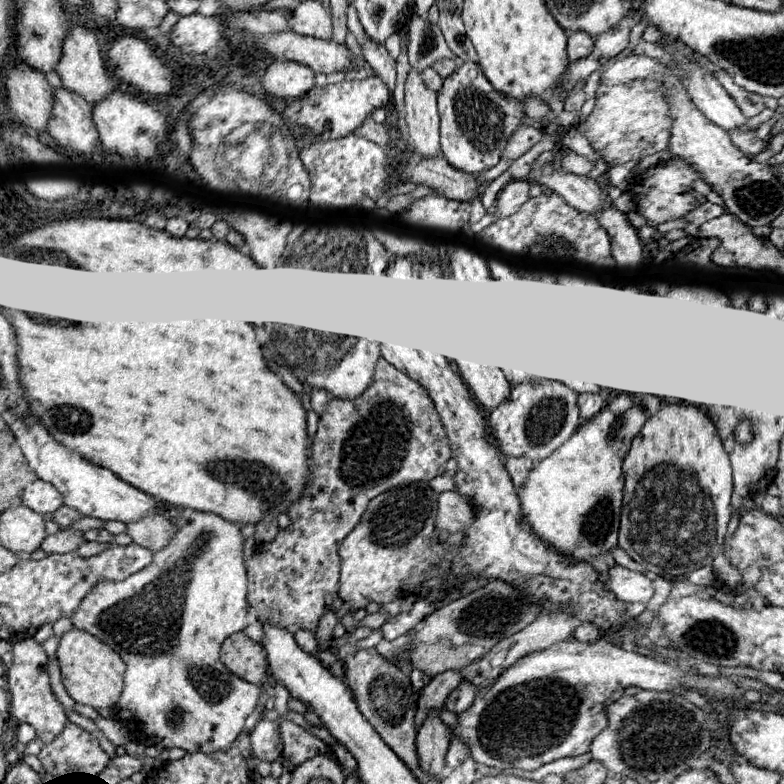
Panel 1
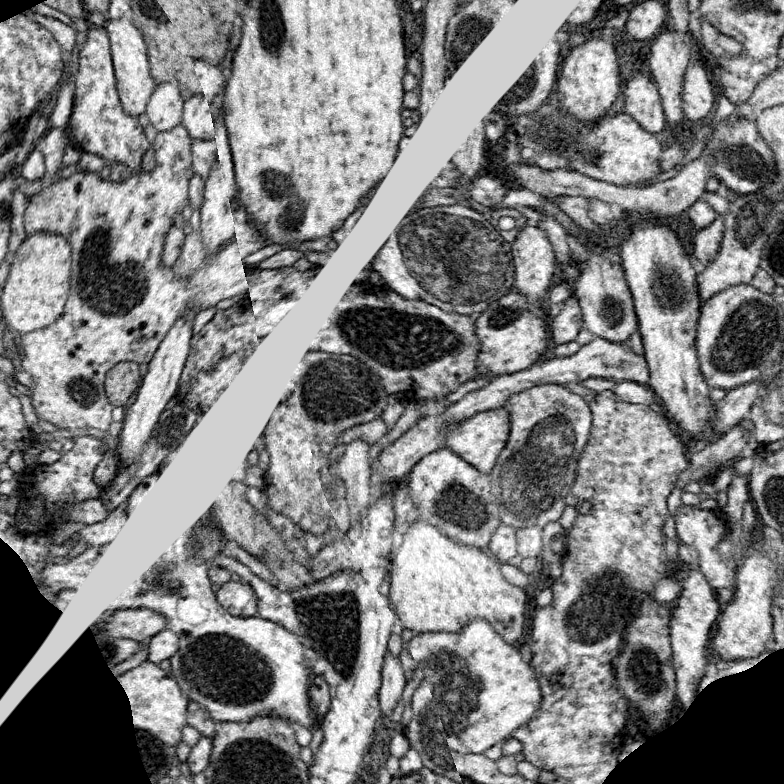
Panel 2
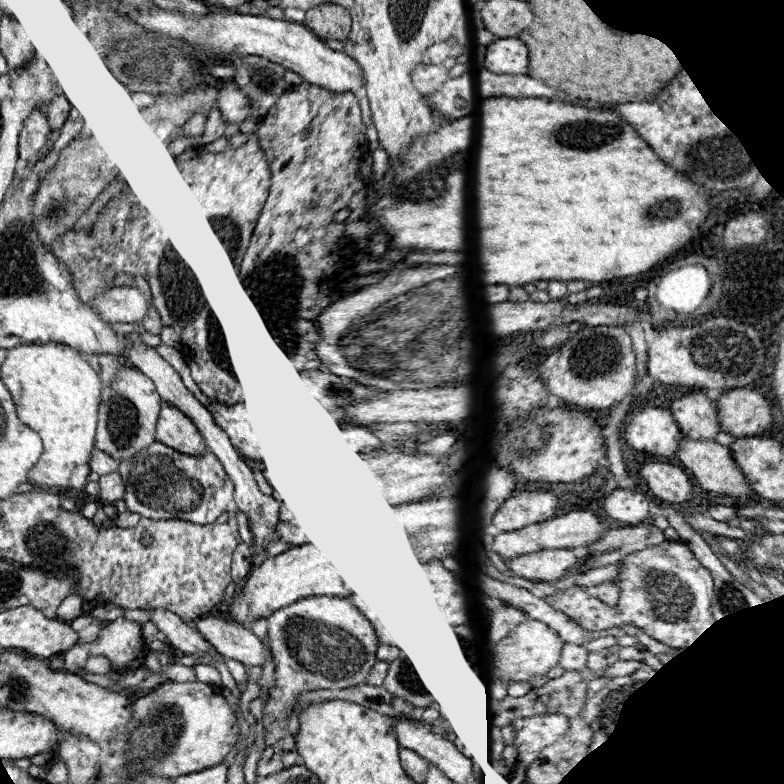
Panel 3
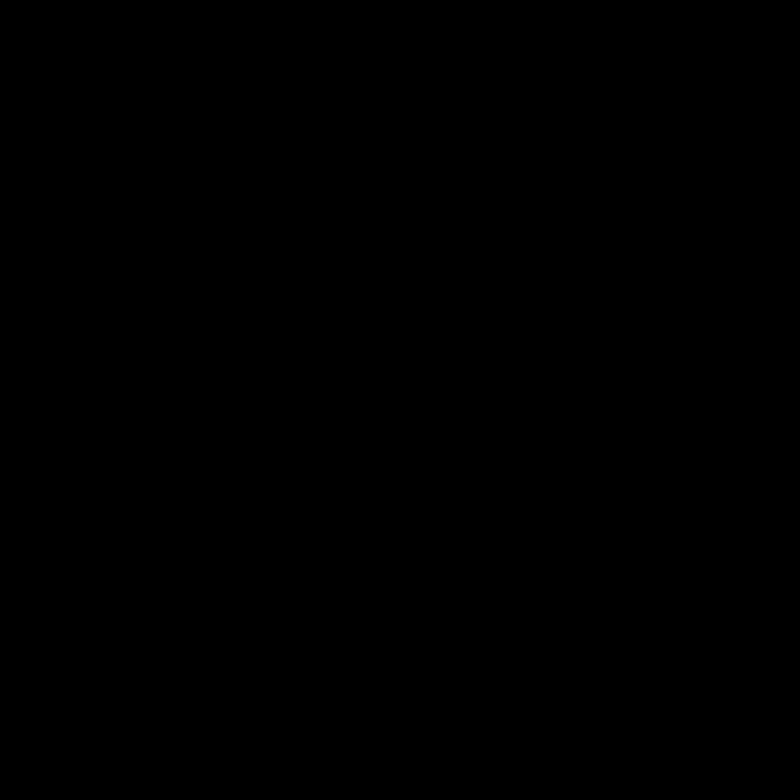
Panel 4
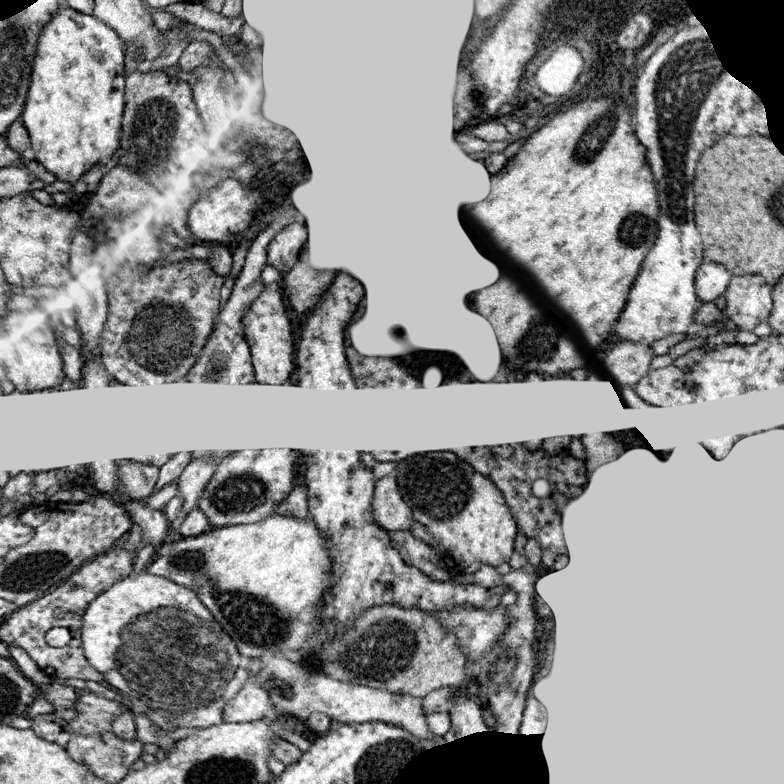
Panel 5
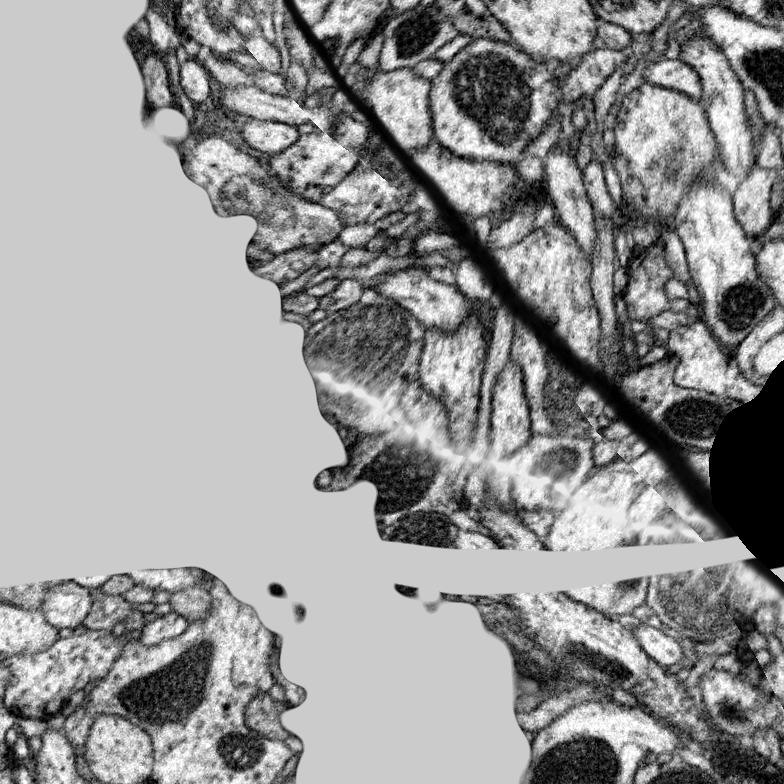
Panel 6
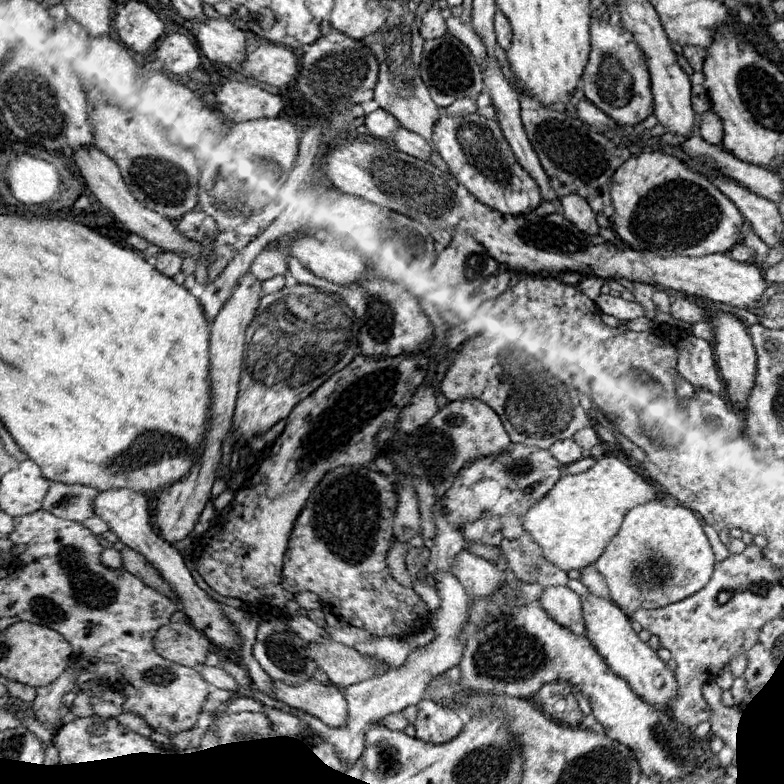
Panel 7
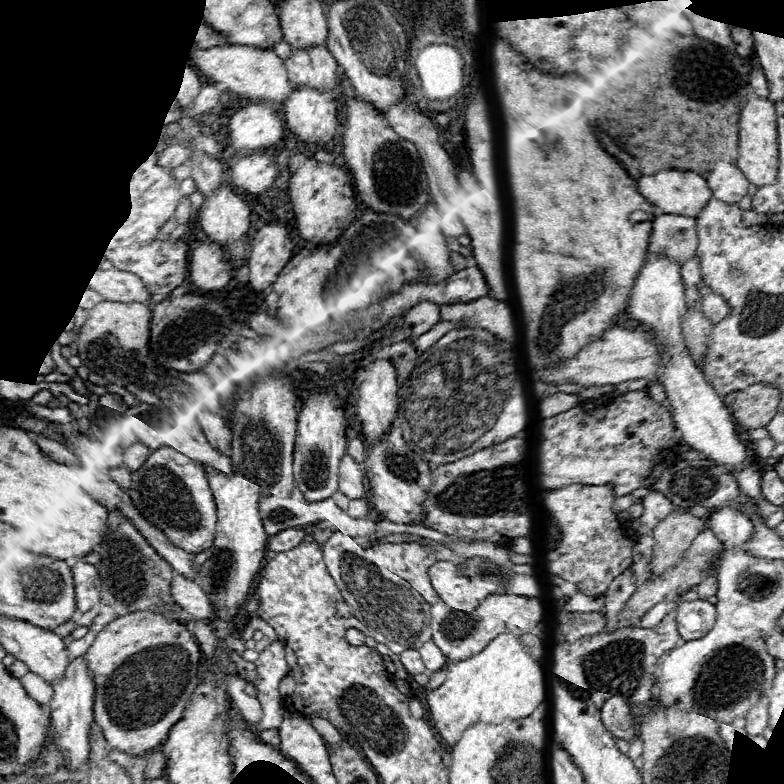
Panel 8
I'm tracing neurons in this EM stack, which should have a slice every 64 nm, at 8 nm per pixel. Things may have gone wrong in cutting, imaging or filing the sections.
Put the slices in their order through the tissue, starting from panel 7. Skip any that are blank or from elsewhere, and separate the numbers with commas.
7, 8, 2, 3, 6, 1, 5

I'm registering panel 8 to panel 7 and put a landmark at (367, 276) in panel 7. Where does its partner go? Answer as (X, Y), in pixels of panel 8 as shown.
(369, 428)

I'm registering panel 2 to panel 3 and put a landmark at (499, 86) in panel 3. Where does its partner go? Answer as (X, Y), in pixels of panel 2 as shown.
(220, 94)

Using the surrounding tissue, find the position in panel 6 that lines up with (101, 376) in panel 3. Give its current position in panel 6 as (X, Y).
(553, 525)

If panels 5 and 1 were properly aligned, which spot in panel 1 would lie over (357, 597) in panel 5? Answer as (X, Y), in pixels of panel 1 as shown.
(504, 565)

